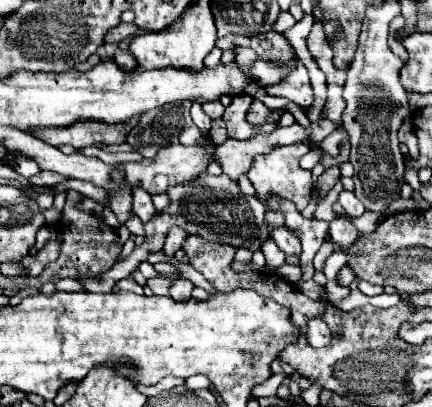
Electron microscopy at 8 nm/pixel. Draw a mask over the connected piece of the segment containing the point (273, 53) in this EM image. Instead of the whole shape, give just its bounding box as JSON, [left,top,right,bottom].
[217,31,293,67]

